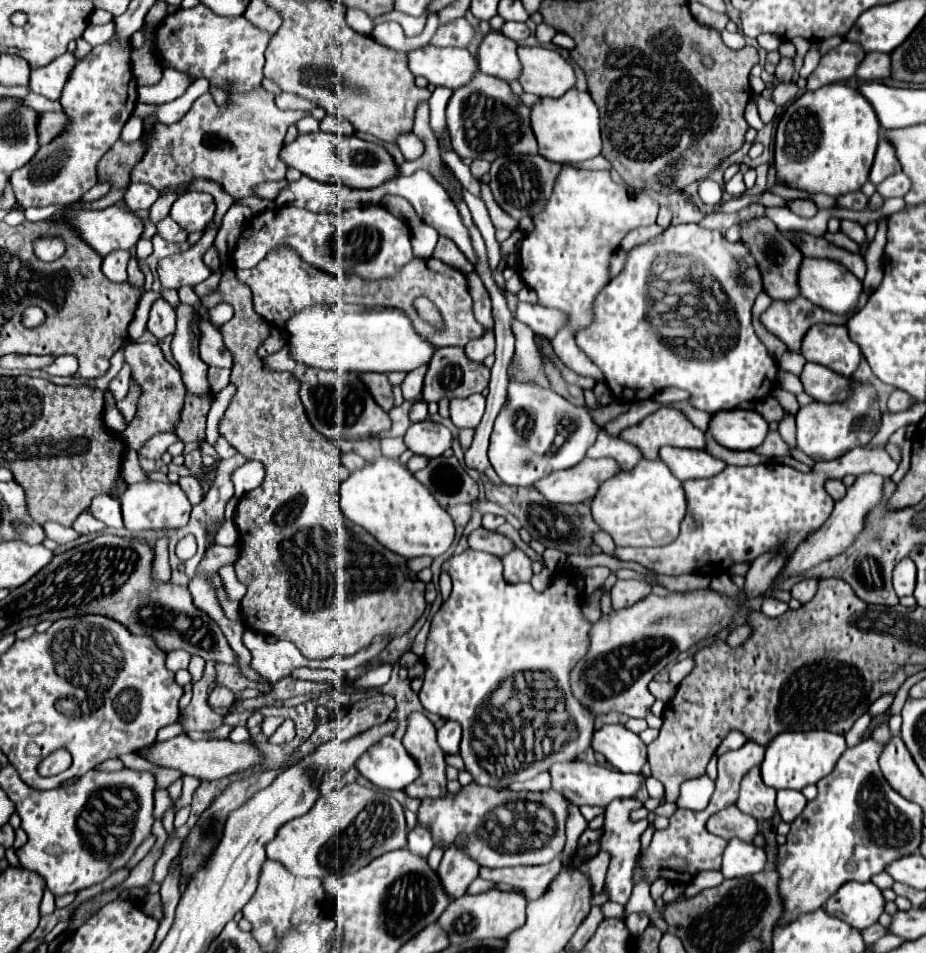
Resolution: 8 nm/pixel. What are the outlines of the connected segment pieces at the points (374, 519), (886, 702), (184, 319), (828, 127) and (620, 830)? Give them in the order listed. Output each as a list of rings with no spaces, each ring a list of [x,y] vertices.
[[[379,456],[375,460],[367,460],[363,468],[353,470],[349,478],[339,484],[339,494],[341,510],[353,524],[363,526],[383,546],[405,558],[437,558],[447,552],[453,542],[455,526],[451,516],[399,458]]]
[[[883,694],[871,708],[869,708],[869,712],[871,712],[871,716],[877,716],[877,714],[881,714],[881,712],[885,712],[891,704],[893,704],[893,694]]]
[[[181,304],[177,308],[177,330],[173,334],[171,352],[179,364],[185,386],[193,394],[205,394],[209,390],[207,364],[197,356],[197,326],[191,306]]]
[[[827,84],[815,92],[805,92],[783,112],[777,138],[775,138],[775,168],[777,176],[781,176],[791,188],[807,190],[807,192],[823,192],[827,196],[837,198],[839,194],[859,190],[869,178],[869,170],[873,164],[873,156],[879,140],[879,120],[873,106],[867,98],[847,84]]]
[[[615,800],[613,804],[609,804],[609,812],[605,812],[605,830],[601,836],[601,850],[605,850],[611,856],[609,870],[605,876],[605,894],[609,896],[611,902],[617,902],[621,906],[627,906],[631,890],[635,886],[633,876],[635,876],[635,868],[637,868],[637,858],[641,854],[641,834],[649,826],[647,820],[633,822],[629,818],[629,812],[639,806],[641,804],[637,800]]]

